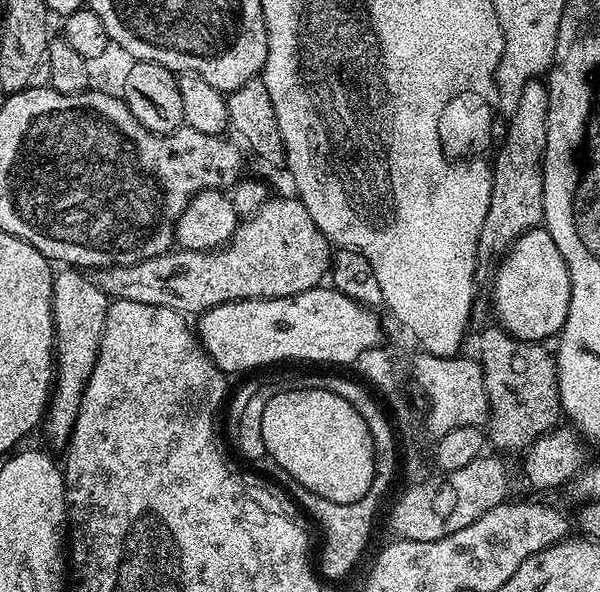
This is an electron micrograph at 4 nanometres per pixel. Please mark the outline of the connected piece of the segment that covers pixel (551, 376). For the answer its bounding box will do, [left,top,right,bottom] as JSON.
[478,327,562,454]

